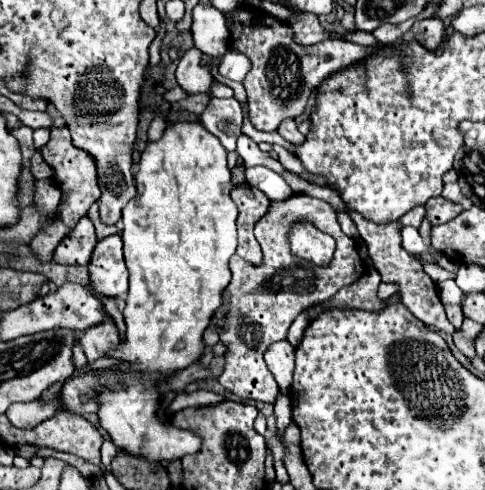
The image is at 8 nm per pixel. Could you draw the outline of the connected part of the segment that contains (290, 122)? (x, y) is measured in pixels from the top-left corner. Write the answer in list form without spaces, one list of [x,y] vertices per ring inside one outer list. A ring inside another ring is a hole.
[[[286,118],[286,120],[278,126],[278,134],[280,134],[284,140],[288,140],[290,144],[300,144],[300,142],[304,142],[304,136],[298,132],[294,118]]]

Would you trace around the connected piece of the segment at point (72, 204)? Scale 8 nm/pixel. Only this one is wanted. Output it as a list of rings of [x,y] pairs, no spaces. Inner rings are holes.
[[[54,128],[50,132],[48,144],[42,146],[40,152],[56,176],[56,186],[60,186],[60,190],[62,190],[60,218],[66,226],[74,228],[76,222],[80,220],[80,216],[84,216],[88,212],[88,208],[100,198],[100,188],[98,188],[98,180],[96,180],[96,164],[94,164],[92,156],[86,156],[84,152],[74,148],[68,128]]]

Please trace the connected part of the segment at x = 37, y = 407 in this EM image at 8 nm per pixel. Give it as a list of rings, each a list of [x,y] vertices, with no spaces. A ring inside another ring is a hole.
[[[56,394],[50,400],[32,400],[32,402],[16,402],[12,408],[8,408],[6,416],[16,428],[34,428],[40,424],[40,420],[46,420],[48,416],[54,416],[60,408],[62,400],[60,394]]]

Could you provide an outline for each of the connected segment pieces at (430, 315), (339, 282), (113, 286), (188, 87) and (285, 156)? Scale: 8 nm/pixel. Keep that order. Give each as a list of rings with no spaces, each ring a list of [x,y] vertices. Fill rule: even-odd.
[[[350,210],[350,216],[354,220],[354,224],[358,226],[358,232],[368,248],[368,256],[374,264],[374,268],[380,272],[382,276],[382,282],[396,282],[400,286],[400,294],[402,294],[402,304],[416,316],[420,318],[424,324],[432,324],[434,328],[442,330],[442,332],[448,332],[448,334],[454,334],[454,326],[448,322],[446,318],[446,312],[444,312],[444,306],[438,298],[437,286],[434,284],[434,280],[424,272],[422,268],[422,262],[406,252],[402,248],[402,242],[400,242],[400,224],[394,222],[394,224],[386,224],[386,226],[378,226],[378,224],[372,224],[368,220],[364,220],[362,216],[356,216],[356,212]]]
[[[292,196],[284,202],[270,204],[264,218],[256,223],[254,236],[262,246],[264,260],[260,266],[252,266],[240,256],[230,258],[230,272],[232,280],[222,296],[222,306],[214,312],[210,326],[220,336],[220,342],[226,346],[224,354],[224,370],[218,382],[238,398],[250,398],[274,404],[280,388],[266,368],[264,352],[270,344],[278,340],[286,340],[288,328],[294,318],[314,302],[324,302],[332,298],[342,286],[356,282],[366,266],[358,258],[356,242],[342,234],[337,220],[337,212],[324,200],[312,196]],[[308,220],[320,231],[331,235],[336,240],[336,252],[328,266],[314,266],[306,260],[294,258],[288,252],[288,222]]]
[[[118,234],[102,238],[88,264],[92,276],[92,288],[106,296],[126,296],[128,292],[128,270],[122,256],[122,240]]]
[[[198,48],[184,50],[180,56],[176,68],[176,80],[188,94],[208,92],[212,86],[212,76],[206,68],[200,66],[200,60],[202,60],[202,52]]]
[[[272,144],[272,150],[278,154],[280,164],[286,166],[288,170],[292,170],[292,172],[302,172],[302,170],[304,170],[304,168],[300,168],[300,162],[298,162],[286,148],[282,148],[282,146],[278,146],[278,144]]]

